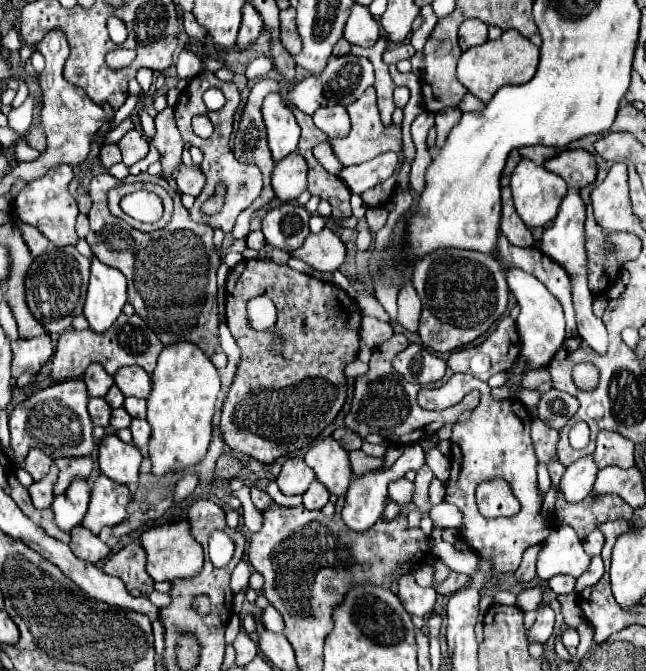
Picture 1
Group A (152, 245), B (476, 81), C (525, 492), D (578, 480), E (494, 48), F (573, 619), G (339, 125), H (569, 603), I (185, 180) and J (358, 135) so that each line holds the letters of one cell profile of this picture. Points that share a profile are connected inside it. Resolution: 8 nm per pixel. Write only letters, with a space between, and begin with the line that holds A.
A
B E
C
D
F H
G
I
J

